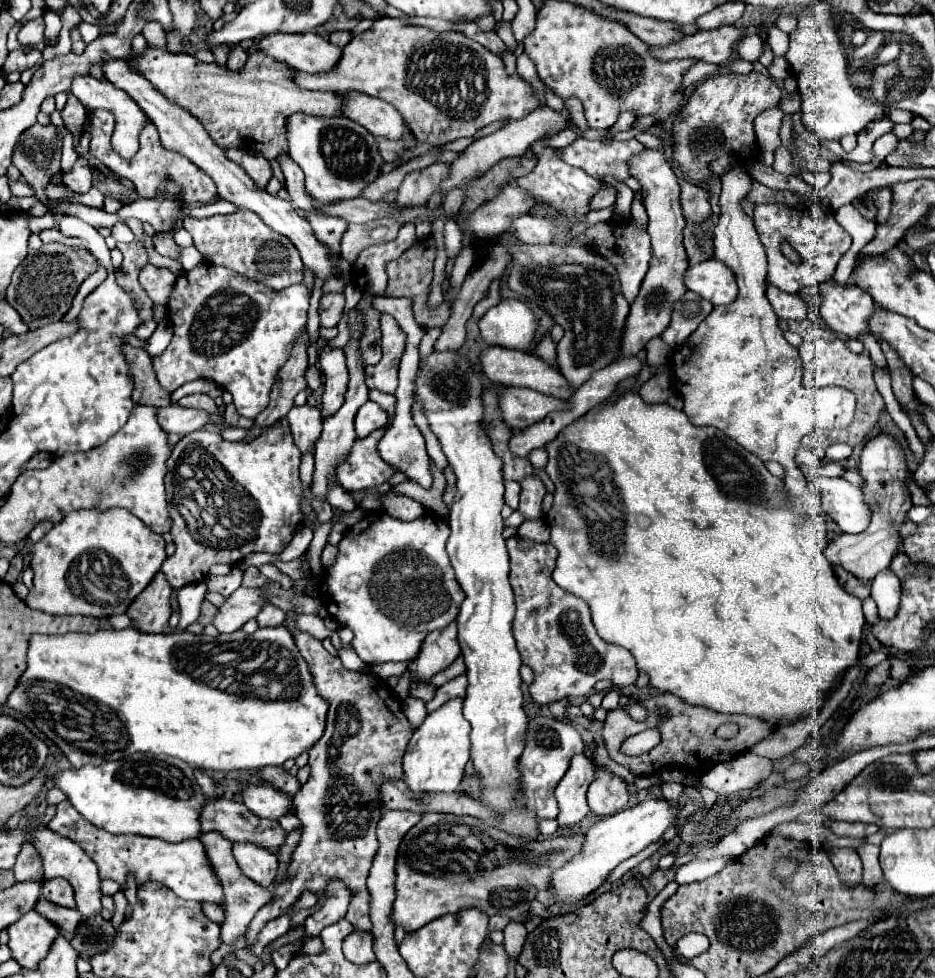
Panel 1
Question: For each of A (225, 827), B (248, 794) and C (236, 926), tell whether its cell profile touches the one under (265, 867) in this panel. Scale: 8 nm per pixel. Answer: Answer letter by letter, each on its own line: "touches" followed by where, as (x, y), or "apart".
A: touches (257, 846)
B: apart
C: touches (237, 861)

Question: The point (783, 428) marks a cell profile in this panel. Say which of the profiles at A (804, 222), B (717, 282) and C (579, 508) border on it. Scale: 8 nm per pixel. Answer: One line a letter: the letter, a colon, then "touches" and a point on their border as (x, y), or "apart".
A: touches (762, 247)
B: touches (735, 280)
C: touches (723, 434)

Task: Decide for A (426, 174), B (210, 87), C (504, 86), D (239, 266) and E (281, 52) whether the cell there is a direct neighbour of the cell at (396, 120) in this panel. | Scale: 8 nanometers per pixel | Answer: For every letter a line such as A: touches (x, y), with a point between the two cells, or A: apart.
A: apart
B: touches (343, 104)
C: touches (385, 102)
D: apart
E: apart

